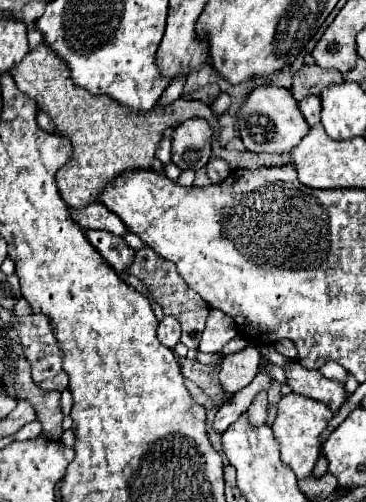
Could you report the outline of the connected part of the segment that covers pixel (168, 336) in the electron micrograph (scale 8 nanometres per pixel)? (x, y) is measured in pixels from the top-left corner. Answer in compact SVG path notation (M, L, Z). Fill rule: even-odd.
M165 315L163 321L159 323L157 337L159 337L159 341L165 347L173 349L179 343L179 337L181 337L181 325L179 325L179 321L175 317L171 317L171 315Z

